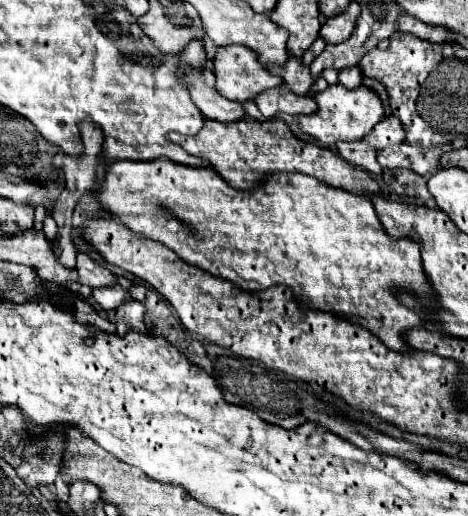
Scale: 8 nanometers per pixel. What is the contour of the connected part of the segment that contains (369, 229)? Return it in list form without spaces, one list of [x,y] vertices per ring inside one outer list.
[[[157,158],[157,160],[149,160],[149,162],[127,162],[127,160],[115,160],[111,164],[105,166],[105,176],[101,180],[101,184],[95,188],[97,200],[103,206],[105,212],[109,212],[111,216],[119,218],[131,232],[141,234],[145,238],[153,238],[157,242],[163,242],[165,246],[169,246],[171,250],[175,250],[179,254],[179,258],[183,258],[187,264],[193,264],[197,268],[203,268],[219,278],[225,278],[229,282],[233,282],[235,286],[241,286],[243,290],[263,290],[263,288],[271,288],[277,284],[285,284],[289,286],[295,294],[297,300],[301,304],[305,304],[307,308],[315,308],[315,310],[323,310],[323,312],[331,312],[335,316],[347,318],[349,316],[363,326],[365,330],[369,330],[371,334],[375,334],[377,338],[381,338],[381,342],[391,348],[391,350],[411,350],[405,342],[403,342],[403,332],[407,328],[415,328],[415,326],[423,326],[425,322],[421,320],[419,314],[407,310],[405,306],[401,306],[393,294],[395,286],[407,288],[411,290],[423,304],[431,304],[433,302],[433,290],[421,270],[421,254],[419,254],[419,244],[409,240],[409,238],[401,238],[395,240],[391,236],[385,234],[381,222],[377,220],[377,214],[373,210],[373,204],[369,198],[355,198],[355,194],[347,194],[345,190],[335,190],[333,186],[323,186],[323,182],[305,176],[305,174],[269,174],[267,178],[263,178],[263,182],[251,190],[235,190],[231,188],[225,180],[219,178],[219,174],[215,174],[213,168],[191,168],[191,166],[183,166],[177,162],[171,162],[169,158]]]

